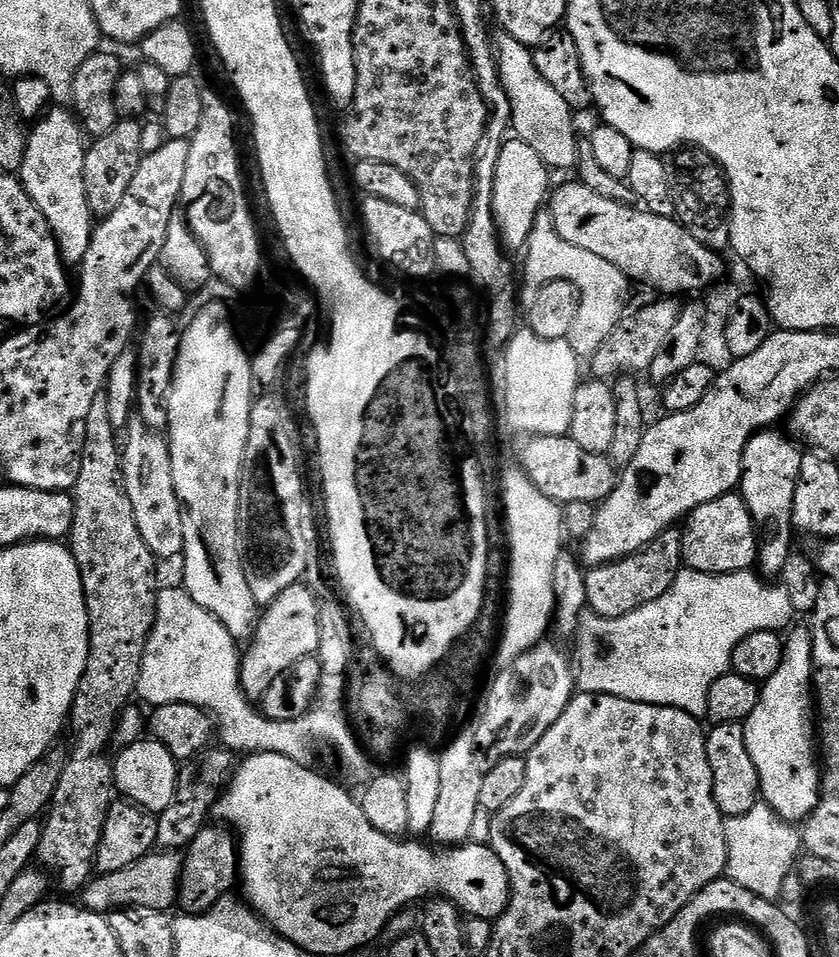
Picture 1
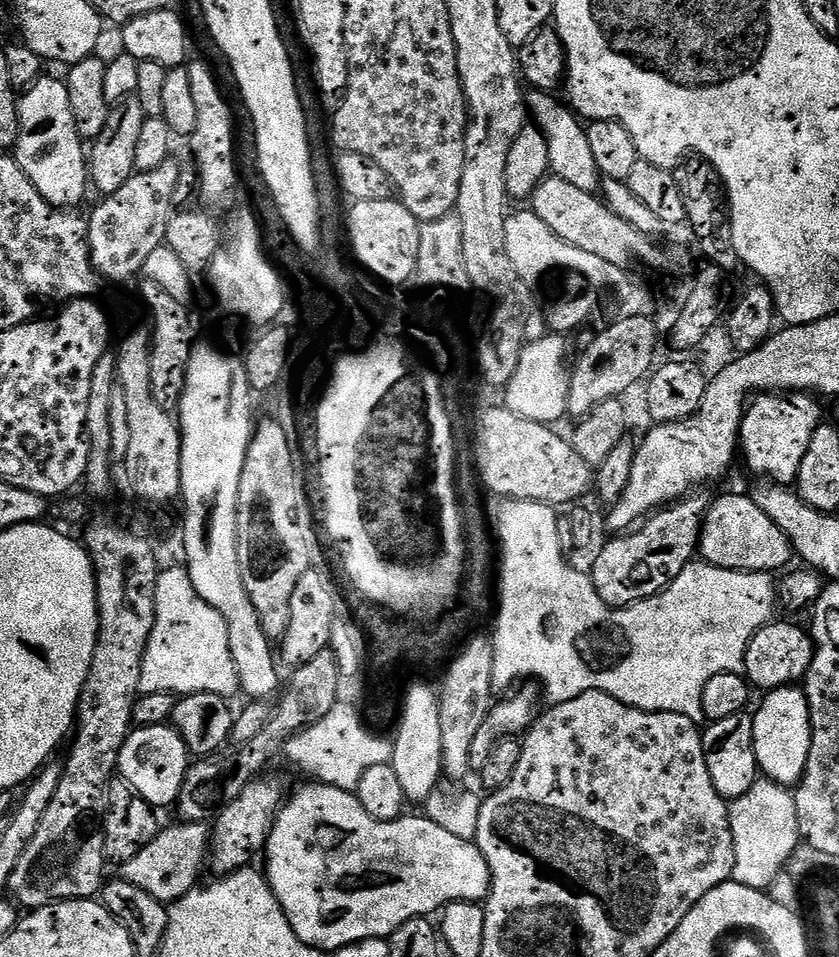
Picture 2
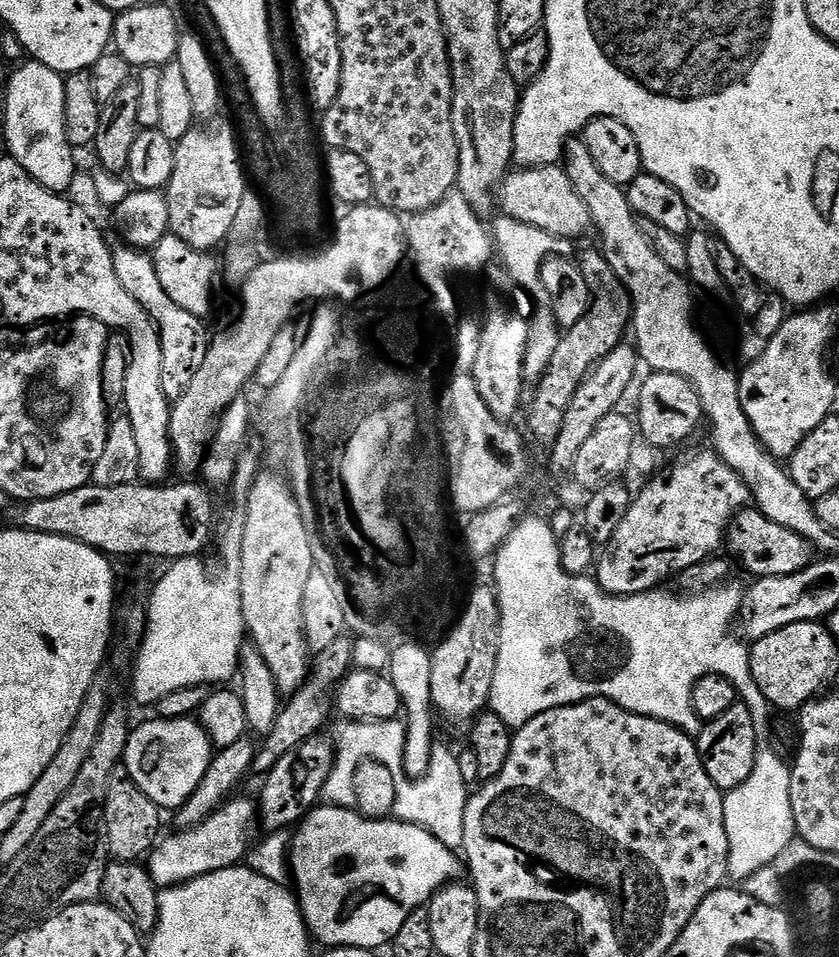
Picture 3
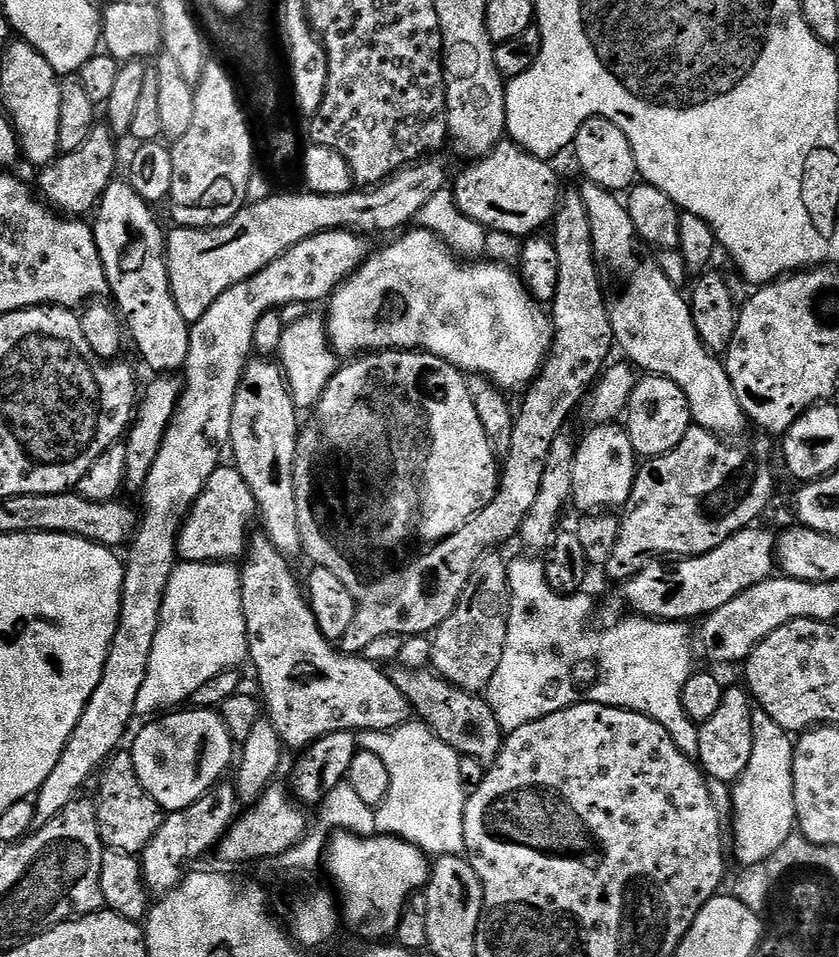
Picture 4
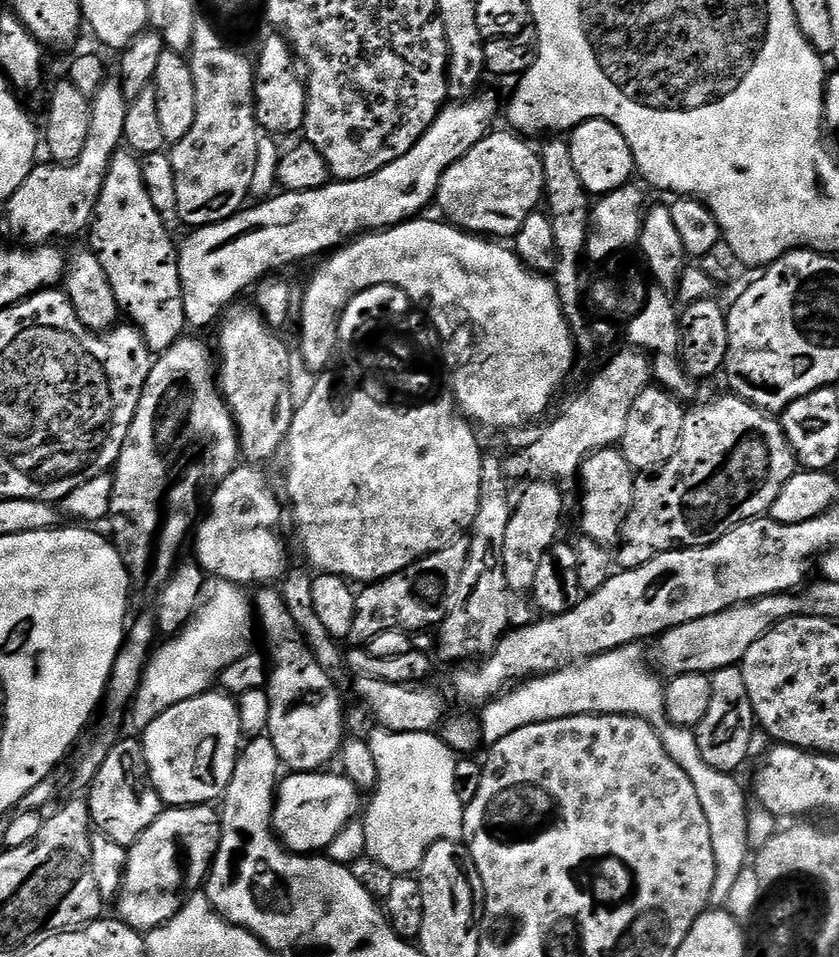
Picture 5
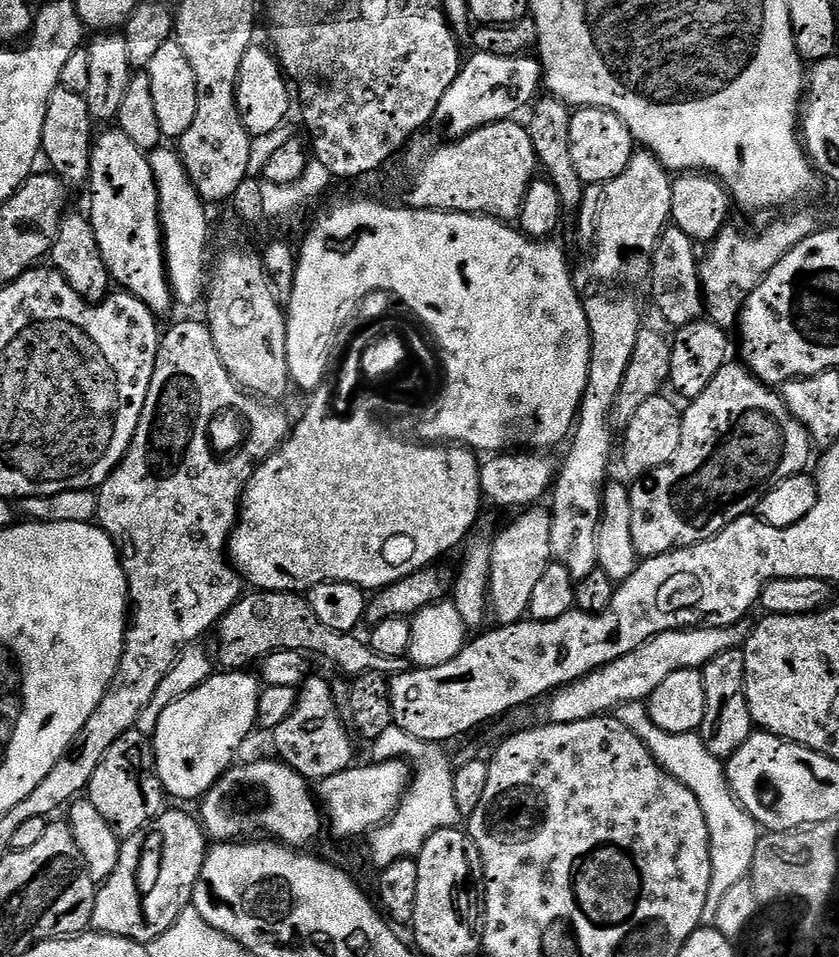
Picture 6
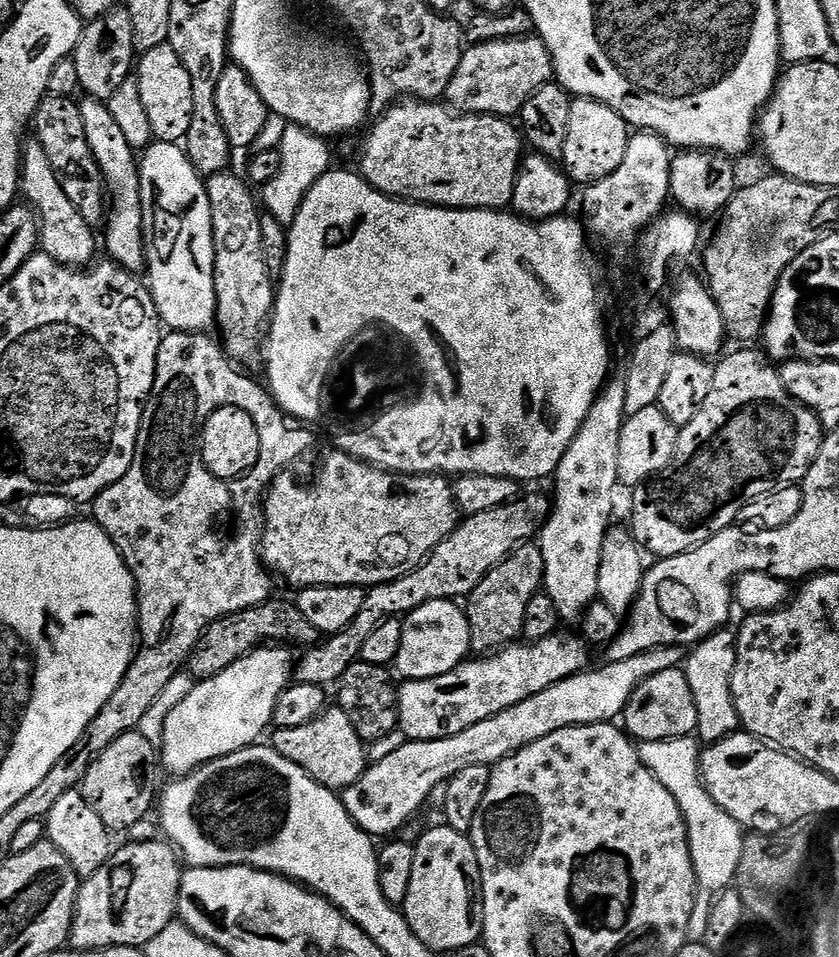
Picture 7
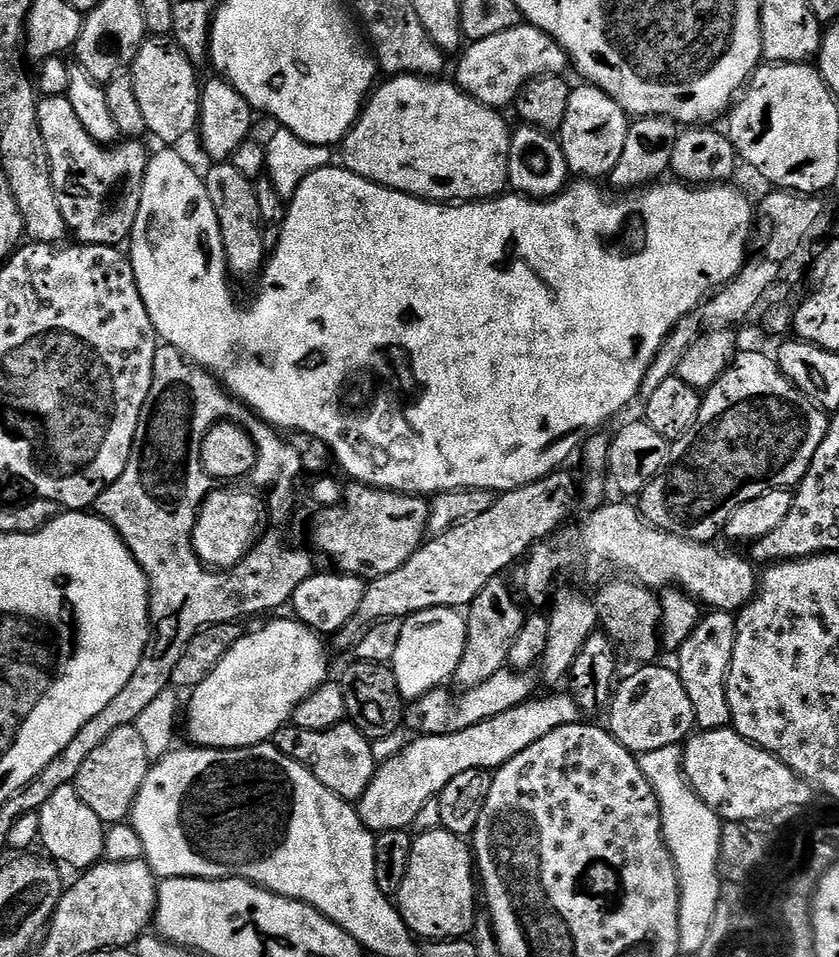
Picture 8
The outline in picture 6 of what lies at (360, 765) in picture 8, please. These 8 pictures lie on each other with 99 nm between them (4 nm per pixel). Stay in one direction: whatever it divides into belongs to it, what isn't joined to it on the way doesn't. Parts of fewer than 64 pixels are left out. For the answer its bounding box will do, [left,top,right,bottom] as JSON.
[270,674,353,782]

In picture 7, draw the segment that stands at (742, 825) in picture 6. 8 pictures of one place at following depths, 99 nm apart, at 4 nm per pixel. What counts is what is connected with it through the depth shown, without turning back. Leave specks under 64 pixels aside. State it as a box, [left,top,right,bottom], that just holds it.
[639,735,746,941]

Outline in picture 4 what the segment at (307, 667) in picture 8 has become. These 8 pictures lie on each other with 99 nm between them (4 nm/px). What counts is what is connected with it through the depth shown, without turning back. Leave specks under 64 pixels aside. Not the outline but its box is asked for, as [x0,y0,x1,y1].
[130,708,234,813]

